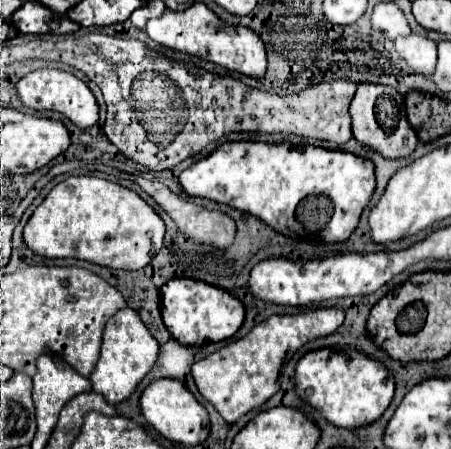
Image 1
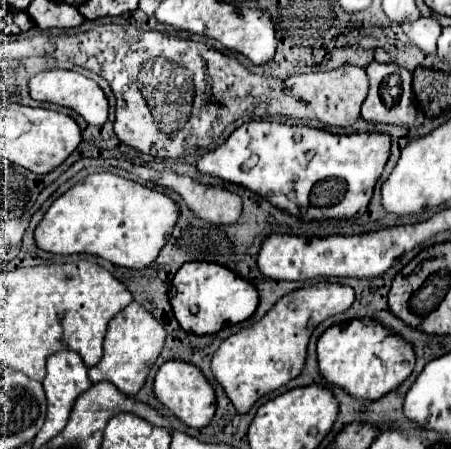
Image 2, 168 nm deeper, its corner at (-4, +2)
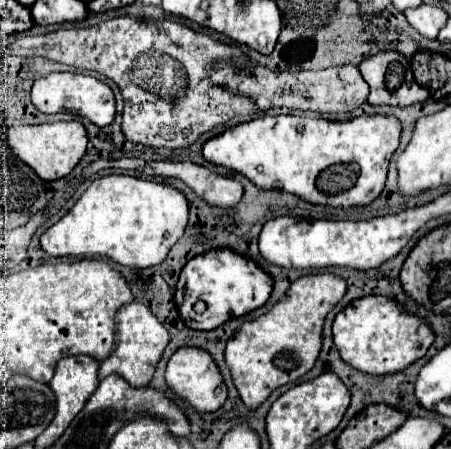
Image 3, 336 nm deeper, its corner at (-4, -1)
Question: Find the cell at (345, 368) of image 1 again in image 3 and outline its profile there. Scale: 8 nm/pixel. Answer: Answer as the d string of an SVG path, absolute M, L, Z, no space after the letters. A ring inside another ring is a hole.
M368 295L364 299L356 299L350 307L336 315L332 323L332 339L340 359L352 369L364 375L384 377L400 373L424 357L434 335L422 319L406 313L396 301L380 295Z

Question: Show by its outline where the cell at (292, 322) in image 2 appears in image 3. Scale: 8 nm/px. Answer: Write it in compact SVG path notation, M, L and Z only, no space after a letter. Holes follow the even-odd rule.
M332 273L306 275L306 277L300 277L298 281L294 281L290 285L290 291L268 313L260 315L254 321L244 323L238 329L238 333L228 341L224 357L226 357L226 365L230 369L232 381L234 381L236 389L238 389L238 395L240 395L242 403L248 409L260 407L270 397L270 393L274 389L300 379L304 373L308 373L314 367L314 363L318 359L318 353L320 353L320 347L322 347L322 325L324 325L324 319L326 319L328 311L344 295L346 295L346 281L342 277L332 275Z

